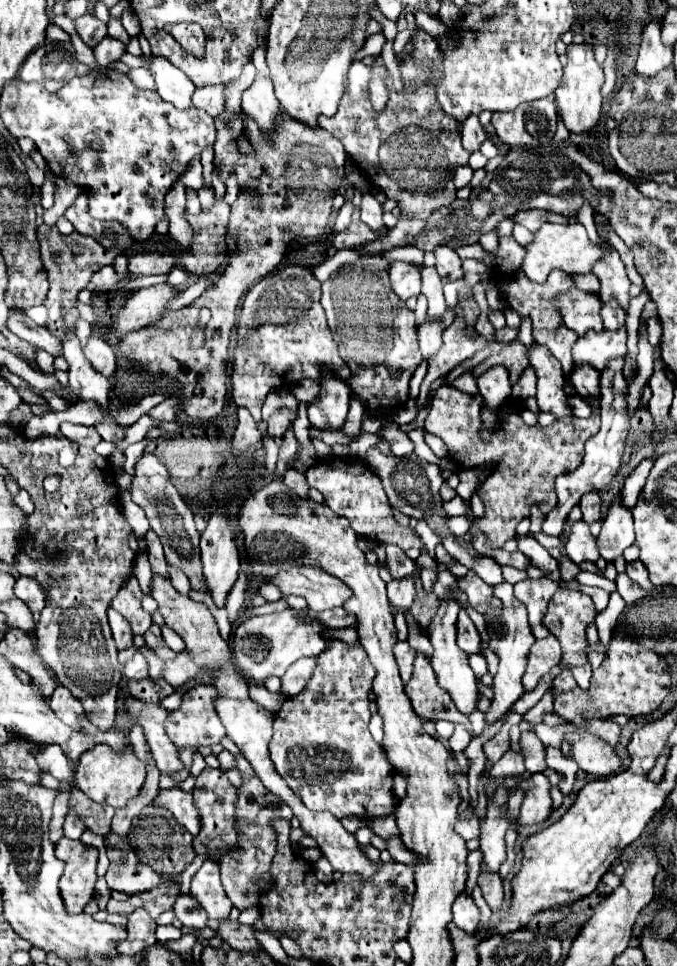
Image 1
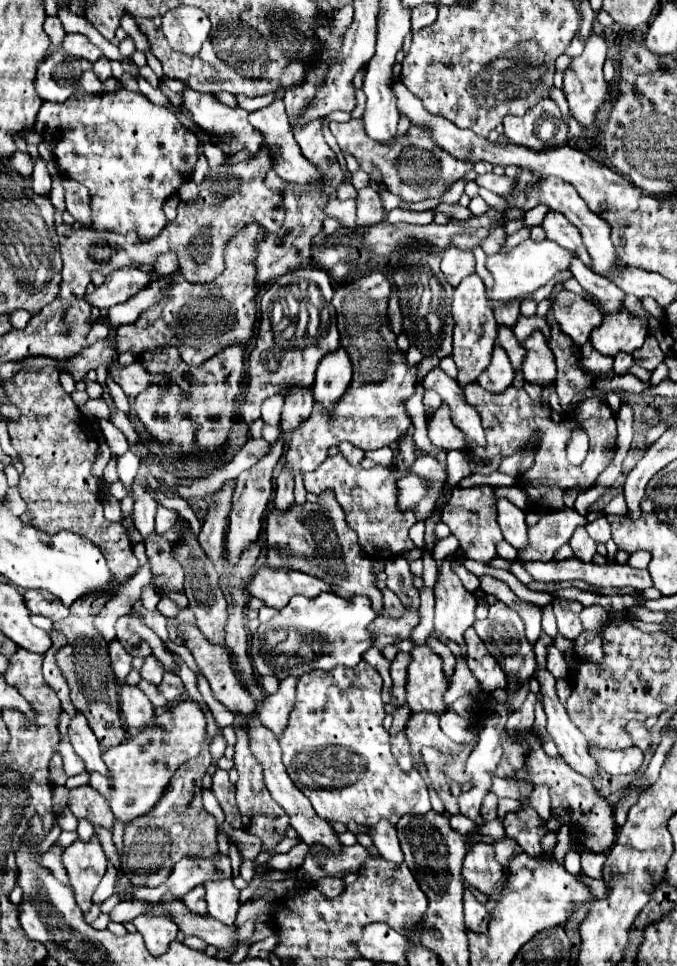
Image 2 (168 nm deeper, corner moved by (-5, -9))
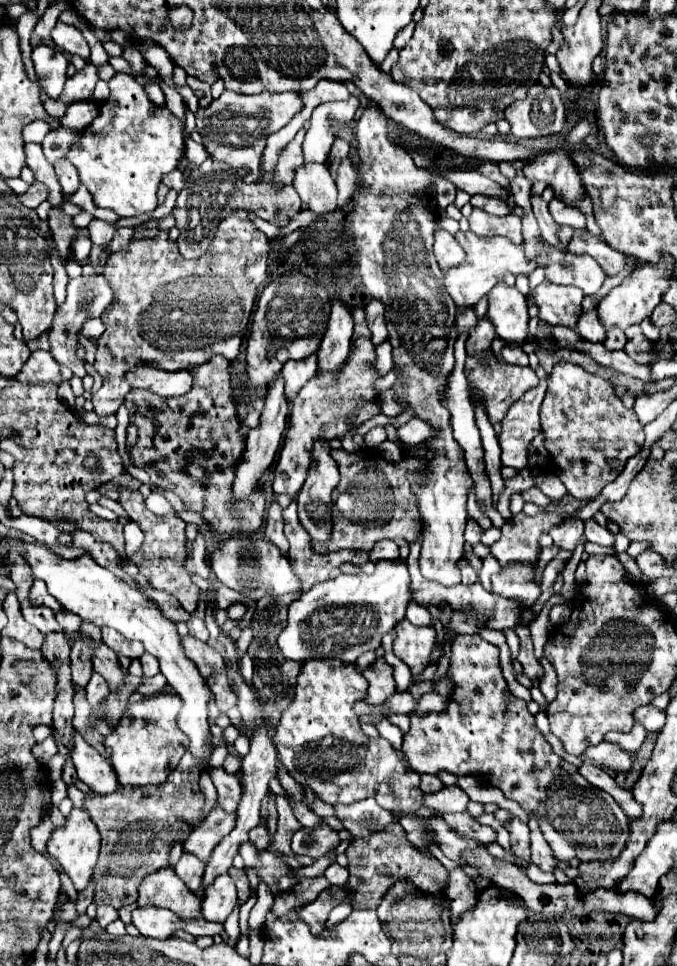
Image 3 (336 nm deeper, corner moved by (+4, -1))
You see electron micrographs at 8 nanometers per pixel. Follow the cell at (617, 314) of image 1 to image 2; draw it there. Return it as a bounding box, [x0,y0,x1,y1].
[570,260,626,314]

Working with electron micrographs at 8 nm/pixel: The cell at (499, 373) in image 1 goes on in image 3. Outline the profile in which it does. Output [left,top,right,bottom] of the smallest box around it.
[467,318,495,356]

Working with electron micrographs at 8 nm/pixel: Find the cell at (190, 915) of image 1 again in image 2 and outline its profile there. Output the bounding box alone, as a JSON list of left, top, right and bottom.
[182,886,206,916]

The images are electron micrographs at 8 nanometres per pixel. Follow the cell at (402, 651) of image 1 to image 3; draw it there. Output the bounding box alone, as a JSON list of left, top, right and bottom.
[363,658,395,704]

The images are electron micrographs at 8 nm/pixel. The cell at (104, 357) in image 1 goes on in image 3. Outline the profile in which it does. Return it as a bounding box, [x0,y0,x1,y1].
[129,366,193,396]

